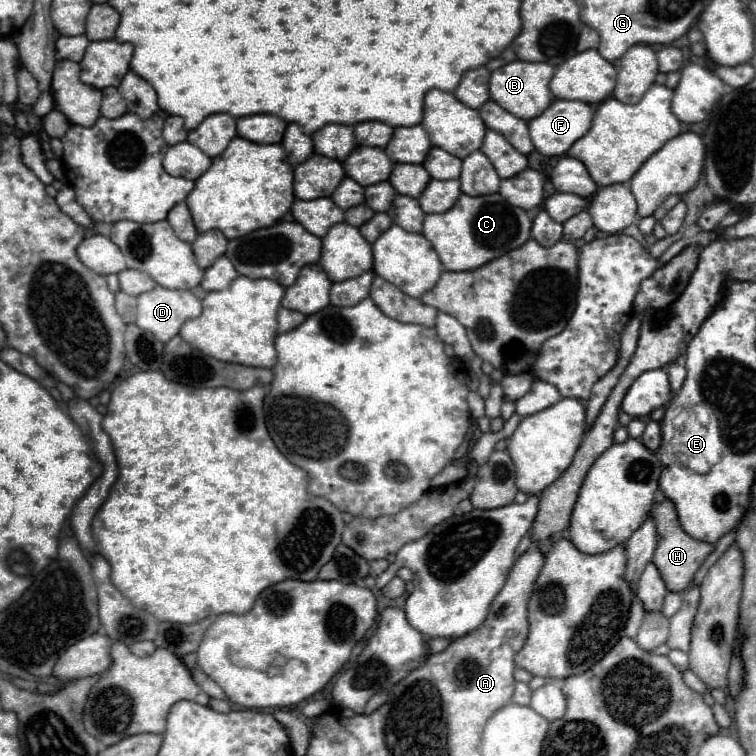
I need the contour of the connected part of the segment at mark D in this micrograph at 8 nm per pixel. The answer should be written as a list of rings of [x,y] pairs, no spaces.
[[[155,287],[137,297],[137,327],[153,333],[161,343],[171,341],[187,319],[201,315],[201,301],[191,291]]]

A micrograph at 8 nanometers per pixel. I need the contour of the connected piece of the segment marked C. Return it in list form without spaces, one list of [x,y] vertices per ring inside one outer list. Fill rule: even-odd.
[[[499,193],[481,195],[481,197],[461,195],[459,201],[455,203],[455,207],[451,207],[449,211],[425,215],[423,235],[431,241],[431,245],[435,247],[435,251],[437,251],[437,255],[447,271],[473,271],[473,269],[479,269],[497,257],[521,247],[531,237],[531,219],[529,219],[525,209],[509,205],[503,199],[503,195],[499,195]]]

